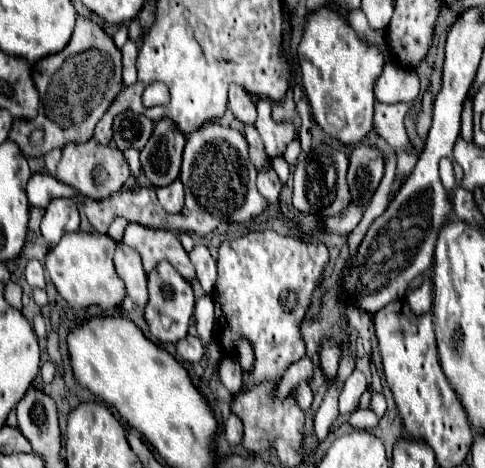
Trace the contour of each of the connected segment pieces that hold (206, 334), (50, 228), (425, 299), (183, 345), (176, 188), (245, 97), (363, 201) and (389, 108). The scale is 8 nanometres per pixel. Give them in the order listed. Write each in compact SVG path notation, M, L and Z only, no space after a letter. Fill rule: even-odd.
M206 294L200 300L196 300L194 318L198 322L198 336L206 344L214 334L214 300L212 300L212 296Z
M56 198L48 204L40 230L44 240L54 246L66 232L76 232L80 226L80 214L70 198Z
M426 280L422 284L422 288L414 288L406 292L406 302L412 310L412 314L420 316L432 310L432 284Z
M188 334L186 338L182 338L182 340L176 342L176 352L178 352L178 356L184 362L194 364L194 362L200 362L202 360L204 346L202 346L202 342L200 342L200 338L196 334Z
M180 180L172 182L170 186L156 188L156 194L158 194L160 206L162 206L168 214L180 214L182 206L184 206L184 188L182 188L182 182L180 182Z
M238 84L230 86L228 92L228 106L234 112L234 116L244 122L244 124L254 124L256 120L256 106L252 102L252 96L248 94L248 90L244 90Z
M356 146L350 154L350 170L348 170L352 204L366 208L382 176L384 176L384 158L380 150L372 146Z
M376 102L374 110L374 130L394 148L396 156L404 156L404 146L408 146L410 138L404 130L404 116L411 109L411 104L380 104Z

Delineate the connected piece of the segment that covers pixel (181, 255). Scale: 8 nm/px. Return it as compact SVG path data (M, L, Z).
M128 224L122 242L126 246L134 248L142 256L146 272L152 272L156 268L156 264L160 264L162 260L168 260L180 272L180 276L184 276L186 280L196 278L188 252L182 248L178 236L168 230L164 230L164 232L148 230L144 226Z

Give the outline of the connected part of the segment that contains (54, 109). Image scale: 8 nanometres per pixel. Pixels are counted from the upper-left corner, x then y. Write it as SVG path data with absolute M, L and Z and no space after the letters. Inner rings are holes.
M78 16L74 34L64 50L46 56L32 66L32 80L40 94L40 110L34 120L14 120L10 140L16 142L24 156L42 158L54 148L64 148L70 142L88 142L94 136L96 124L108 112L110 104L122 92L122 52L114 40L92 20ZM42 128L46 140L42 146L30 146L30 132Z

